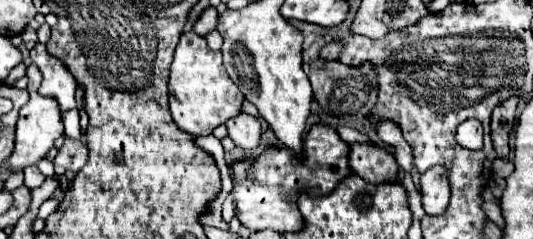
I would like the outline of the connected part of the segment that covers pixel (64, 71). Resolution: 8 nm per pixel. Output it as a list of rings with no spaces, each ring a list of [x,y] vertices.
[[[40,42],[30,50],[30,58],[42,72],[42,84],[40,84],[38,92],[42,96],[56,98],[62,112],[76,108],[76,100],[74,100],[76,80],[70,74],[70,70],[66,68],[66,64],[58,58],[50,56],[46,52],[46,46]]]

